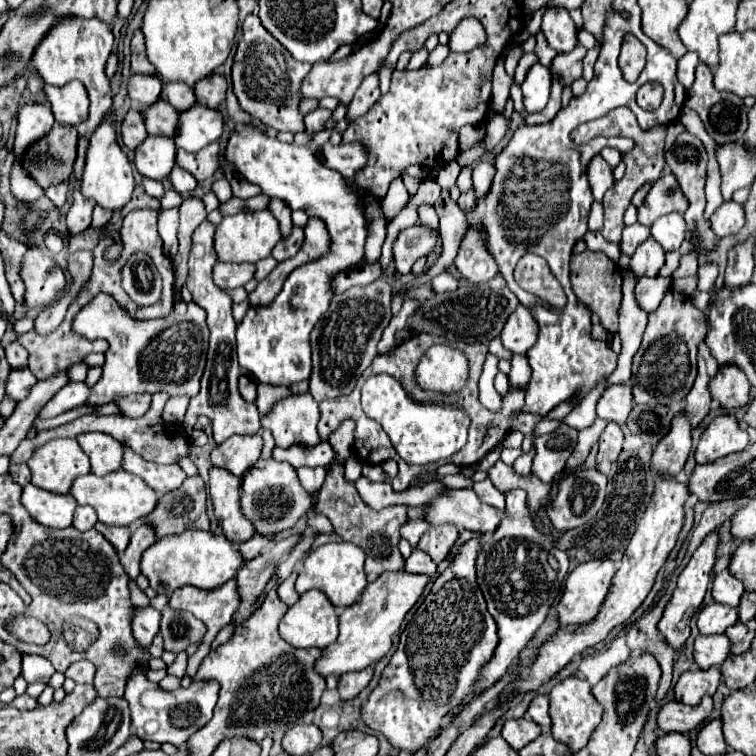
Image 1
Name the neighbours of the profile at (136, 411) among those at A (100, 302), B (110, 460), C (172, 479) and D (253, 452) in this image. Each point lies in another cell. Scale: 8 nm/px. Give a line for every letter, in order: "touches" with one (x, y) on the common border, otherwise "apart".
A: touches (132, 394)
B: apart
C: apart
D: apart

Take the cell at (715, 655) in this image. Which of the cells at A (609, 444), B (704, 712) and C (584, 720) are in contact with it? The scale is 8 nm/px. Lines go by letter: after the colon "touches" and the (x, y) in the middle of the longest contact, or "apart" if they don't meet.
A: apart
B: apart
C: apart

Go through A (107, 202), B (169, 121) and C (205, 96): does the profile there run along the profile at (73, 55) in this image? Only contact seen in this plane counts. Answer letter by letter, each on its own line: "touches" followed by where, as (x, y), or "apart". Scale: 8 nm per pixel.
A: touches (98, 127)
B: apart
C: apart

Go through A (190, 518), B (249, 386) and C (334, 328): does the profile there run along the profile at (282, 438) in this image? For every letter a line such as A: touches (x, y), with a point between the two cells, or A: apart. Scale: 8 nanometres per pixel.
A: apart
B: apart
C: touches (313, 397)

